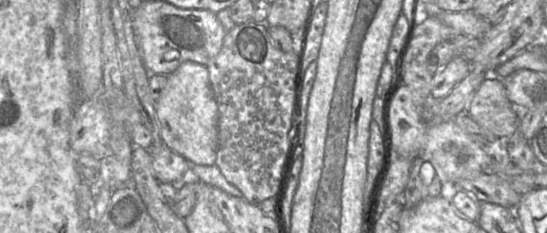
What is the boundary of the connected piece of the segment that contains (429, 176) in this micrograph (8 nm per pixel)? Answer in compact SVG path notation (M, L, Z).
M415 158L412 162L408 183L402 193L403 208L412 208L426 199L441 195L442 183L429 161Z

